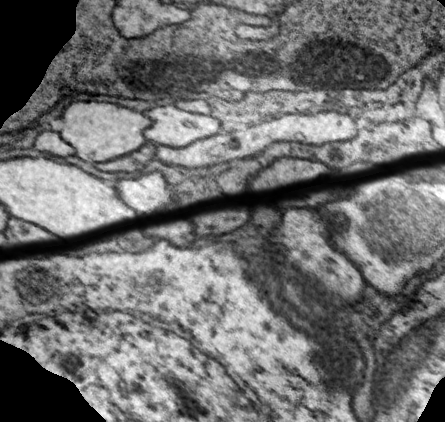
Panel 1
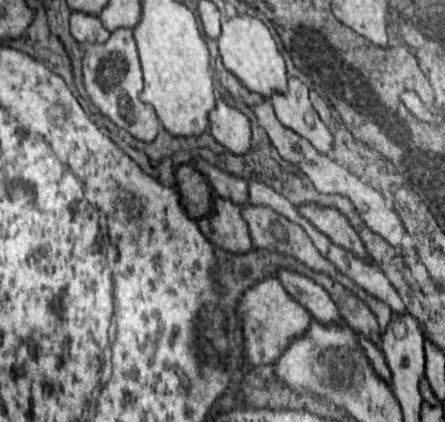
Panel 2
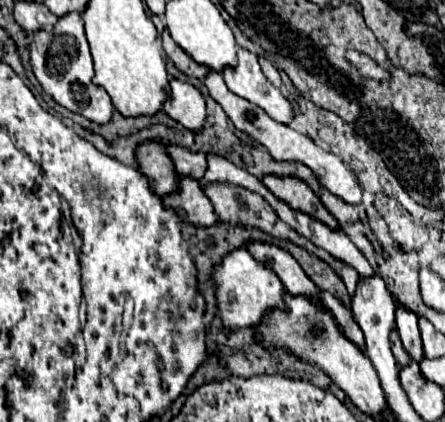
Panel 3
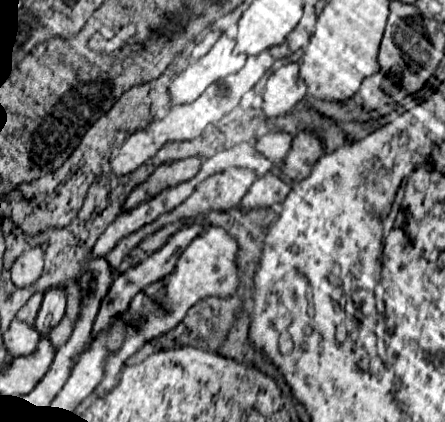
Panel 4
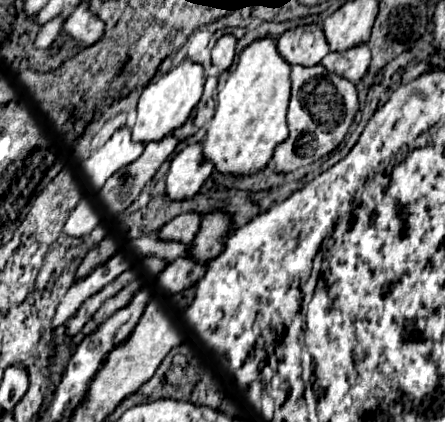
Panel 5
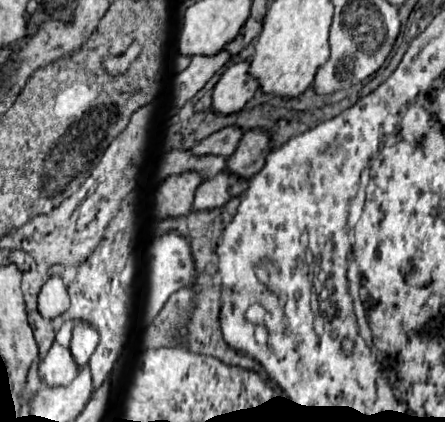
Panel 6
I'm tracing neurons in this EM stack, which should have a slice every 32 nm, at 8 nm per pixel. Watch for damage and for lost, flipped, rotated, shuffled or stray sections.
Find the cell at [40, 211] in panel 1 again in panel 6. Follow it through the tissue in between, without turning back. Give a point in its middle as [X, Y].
[294, 44]

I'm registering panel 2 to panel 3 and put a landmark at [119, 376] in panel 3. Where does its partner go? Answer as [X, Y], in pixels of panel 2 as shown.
[145, 399]

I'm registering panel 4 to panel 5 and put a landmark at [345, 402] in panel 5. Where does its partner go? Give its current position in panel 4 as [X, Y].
[413, 340]

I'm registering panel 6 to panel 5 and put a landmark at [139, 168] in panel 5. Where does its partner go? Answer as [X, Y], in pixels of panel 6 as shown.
[188, 76]

